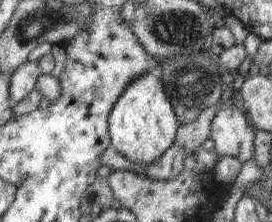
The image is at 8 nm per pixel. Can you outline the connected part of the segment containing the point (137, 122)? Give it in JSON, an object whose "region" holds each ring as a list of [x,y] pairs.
{"region":[[[152,71],[141,73],[136,77],[121,94],[121,97],[114,103],[111,109],[108,122],[108,132],[111,146],[121,155],[136,163],[152,163],[157,161],[175,142],[176,131],[179,126],[178,118],[169,97],[165,93],[160,78],[152,76]]]}

